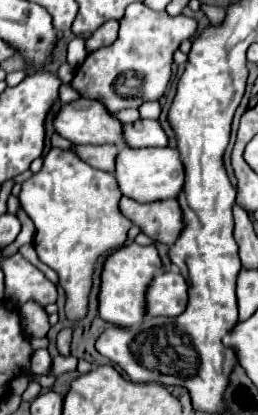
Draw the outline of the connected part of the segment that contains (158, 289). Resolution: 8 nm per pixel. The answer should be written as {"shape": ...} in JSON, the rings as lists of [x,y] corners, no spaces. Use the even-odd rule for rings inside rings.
{"shape":[[[176,271],[158,273],[146,287],[146,315],[148,317],[176,317],[186,309],[186,281]]]}

